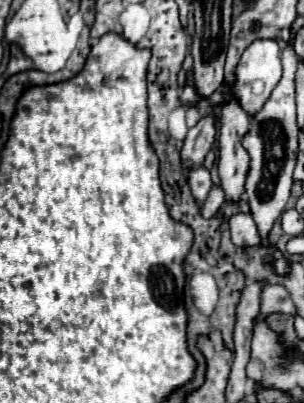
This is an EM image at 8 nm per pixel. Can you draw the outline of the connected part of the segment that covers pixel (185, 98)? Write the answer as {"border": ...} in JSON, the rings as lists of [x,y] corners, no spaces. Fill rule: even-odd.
{"border":[[[188,81],[188,83],[186,83],[186,87],[182,89],[180,99],[182,99],[182,103],[184,103],[184,105],[194,105],[194,103],[200,99],[200,95],[196,93],[196,89],[194,89],[194,83],[192,83],[192,81]]]}

